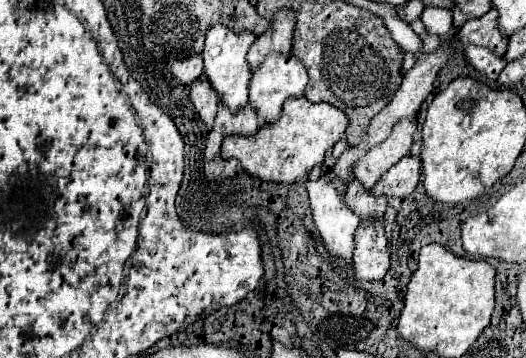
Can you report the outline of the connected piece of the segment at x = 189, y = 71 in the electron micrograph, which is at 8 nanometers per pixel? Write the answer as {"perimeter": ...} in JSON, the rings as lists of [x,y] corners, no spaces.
{"perimeter":[[[190,54],[186,58],[178,58],[172,64],[172,72],[174,76],[182,82],[182,84],[192,84],[194,80],[198,80],[204,74],[202,68],[202,56],[200,54]]]}

